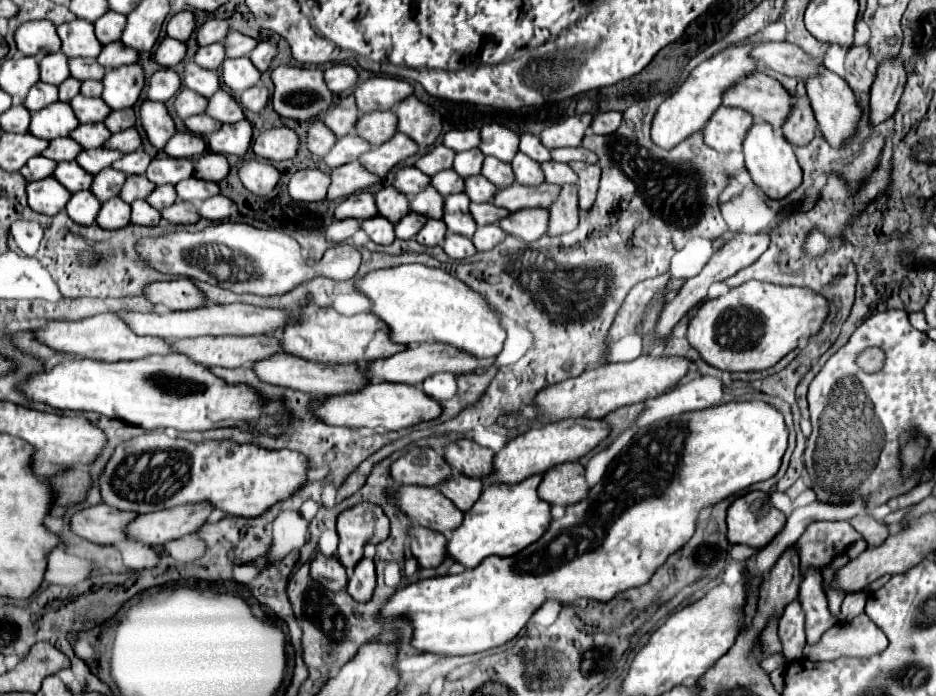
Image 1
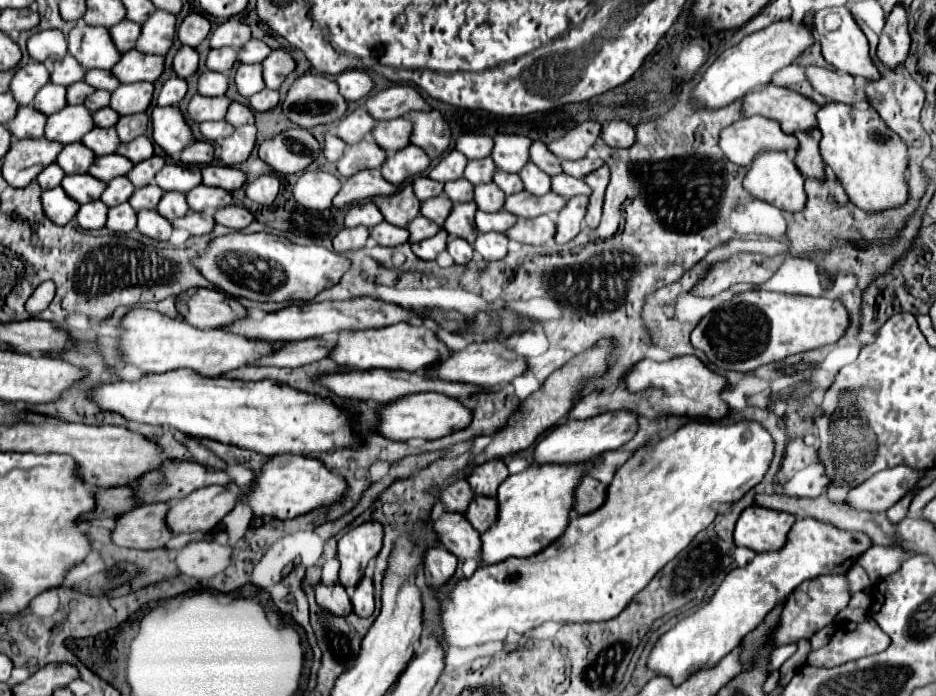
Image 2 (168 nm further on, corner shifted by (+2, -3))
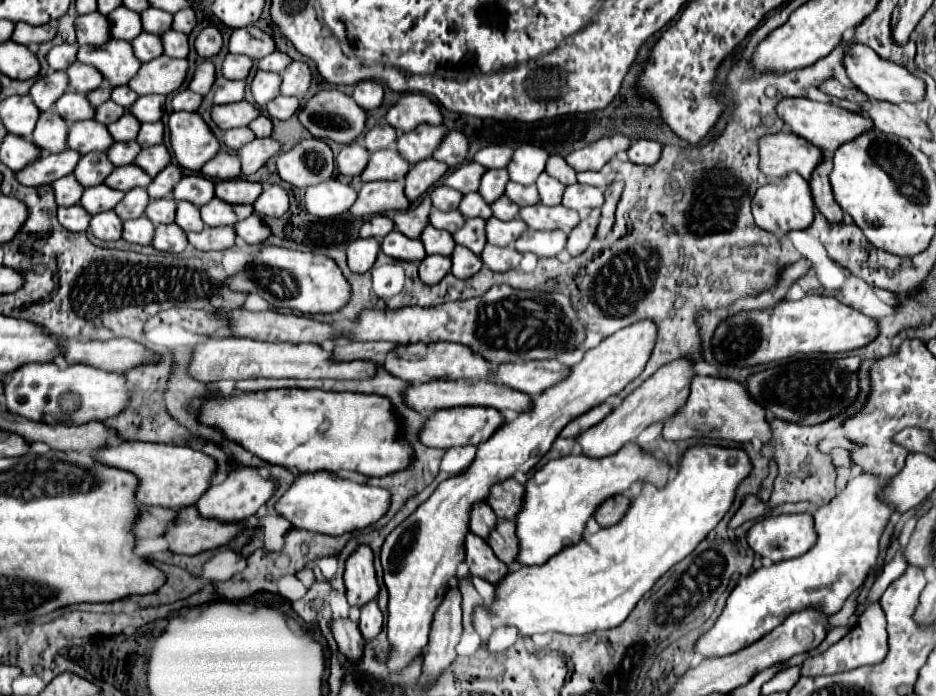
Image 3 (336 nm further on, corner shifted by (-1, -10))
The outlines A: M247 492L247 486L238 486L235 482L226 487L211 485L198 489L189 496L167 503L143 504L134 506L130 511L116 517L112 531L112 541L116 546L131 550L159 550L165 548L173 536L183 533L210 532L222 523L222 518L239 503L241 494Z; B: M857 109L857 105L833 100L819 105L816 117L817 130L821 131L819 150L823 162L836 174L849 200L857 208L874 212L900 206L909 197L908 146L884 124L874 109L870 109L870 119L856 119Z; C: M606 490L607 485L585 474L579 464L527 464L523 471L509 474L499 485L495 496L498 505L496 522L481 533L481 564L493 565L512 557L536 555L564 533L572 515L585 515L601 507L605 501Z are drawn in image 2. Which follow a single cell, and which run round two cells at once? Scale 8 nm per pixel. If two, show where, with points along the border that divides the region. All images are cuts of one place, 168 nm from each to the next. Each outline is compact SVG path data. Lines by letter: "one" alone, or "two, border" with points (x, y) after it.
A: two, border (169, 504), (164, 515), (164, 522), (173, 535)
B: one
C: two, border (584, 473), (573, 489), (573, 505), (570, 510), (572, 514)

